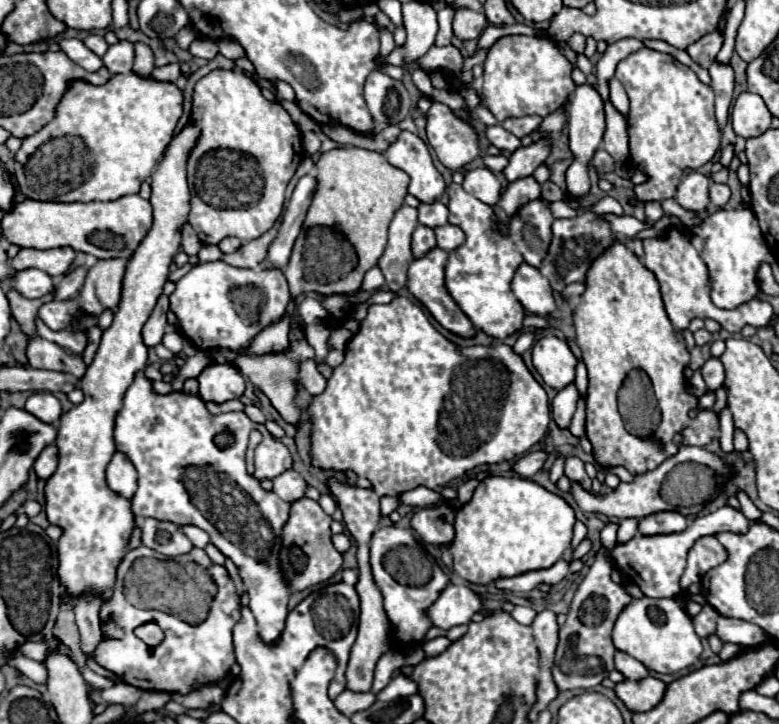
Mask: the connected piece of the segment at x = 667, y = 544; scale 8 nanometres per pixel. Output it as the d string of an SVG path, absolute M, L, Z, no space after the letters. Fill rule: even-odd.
M722 506L712 514L698 516L684 532L674 534L656 534L656 536L644 536L636 534L632 540L624 544L616 544L612 550L608 550L608 560L614 570L622 574L622 578L634 582L646 596L650 598L676 598L680 594L680 576L686 570L686 556L694 542L706 534L718 534L718 532L746 532L750 520L732 506Z

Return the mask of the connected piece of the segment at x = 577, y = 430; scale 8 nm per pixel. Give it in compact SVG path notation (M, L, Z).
M580 398L578 408L576 408L576 414L574 414L572 424L570 424L570 432L574 436L578 436L578 438L584 434L584 418L586 418L586 414L584 414L584 398Z

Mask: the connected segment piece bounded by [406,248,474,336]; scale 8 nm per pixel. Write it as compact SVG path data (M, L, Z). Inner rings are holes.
M432 248L428 254L424 254L422 258L414 258L410 268L408 268L408 290L410 294L420 300L428 310L430 314L450 332L458 334L458 336L472 336L474 334L474 328L472 328L472 322L464 316L464 312L454 304L452 296L448 294L446 286L444 286L444 266L446 266L446 258L448 254L442 250L442 248Z

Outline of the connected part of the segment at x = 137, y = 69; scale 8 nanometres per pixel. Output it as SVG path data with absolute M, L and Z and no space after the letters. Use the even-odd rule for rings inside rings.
M138 42L138 44L134 44L134 46L136 46L134 74L142 76L142 78L148 78L150 72L154 70L154 54L152 54L152 50L150 50L146 44L142 44L142 42Z

